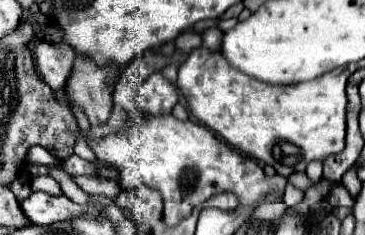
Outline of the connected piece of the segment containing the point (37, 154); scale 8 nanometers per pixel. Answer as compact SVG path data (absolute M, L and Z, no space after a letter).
M30 147L28 153L28 163L36 163L36 165L46 165L46 167L56 167L58 161L44 149L44 147Z

